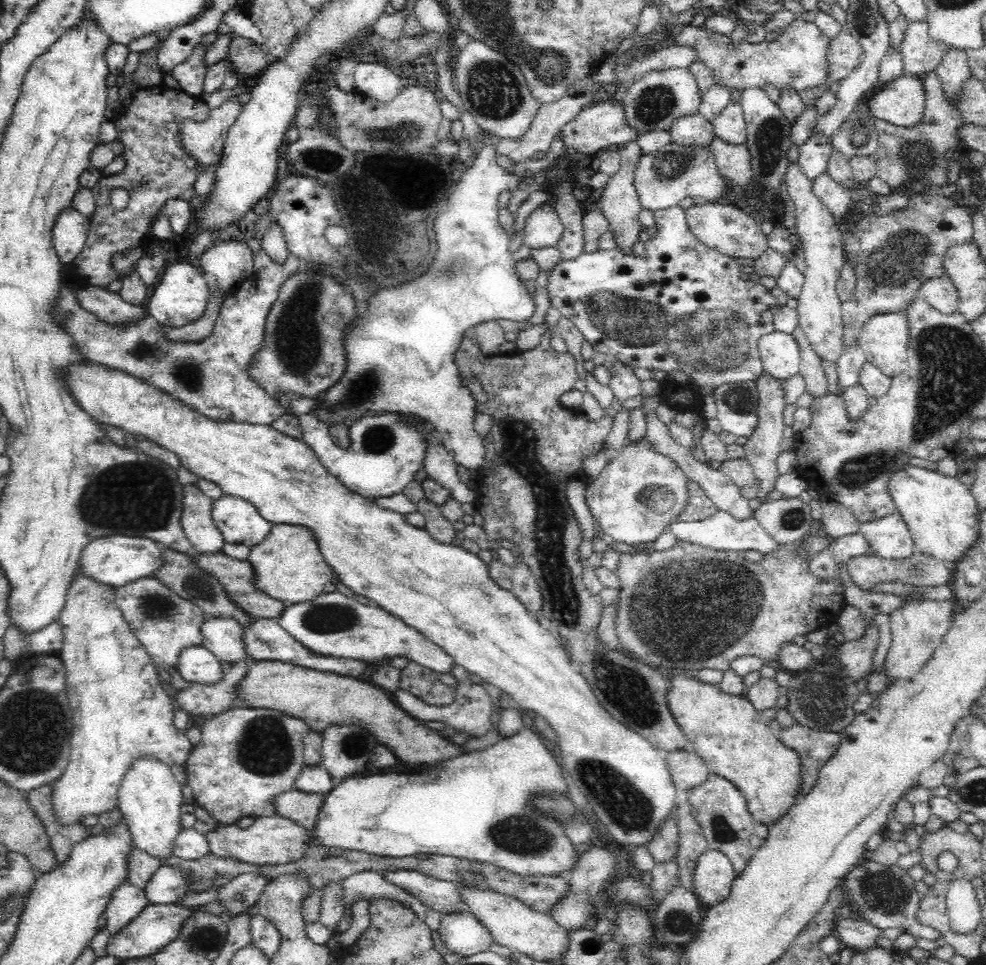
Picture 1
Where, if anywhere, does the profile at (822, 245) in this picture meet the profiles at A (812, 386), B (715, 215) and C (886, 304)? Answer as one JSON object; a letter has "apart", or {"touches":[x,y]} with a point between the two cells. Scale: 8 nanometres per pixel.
{"A":{"touches":[809,343]},"B":"apart","C":{"touches":[843,326]}}

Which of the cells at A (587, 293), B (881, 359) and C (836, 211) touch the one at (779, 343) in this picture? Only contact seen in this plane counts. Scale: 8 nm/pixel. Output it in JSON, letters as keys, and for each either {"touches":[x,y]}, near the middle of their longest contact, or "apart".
{"A":{"touches":[758,349]},"B":"apart","C":"apart"}

